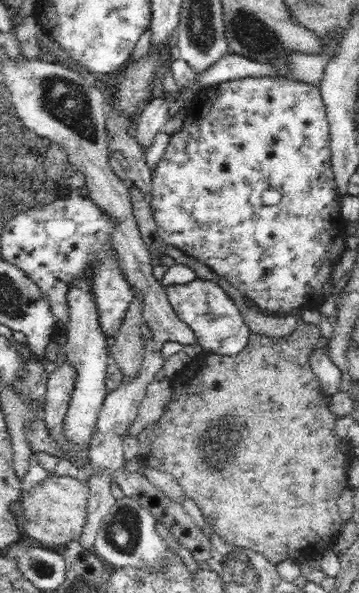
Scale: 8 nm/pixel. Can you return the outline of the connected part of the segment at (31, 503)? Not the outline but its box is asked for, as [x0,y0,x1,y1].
[21,473,89,547]

